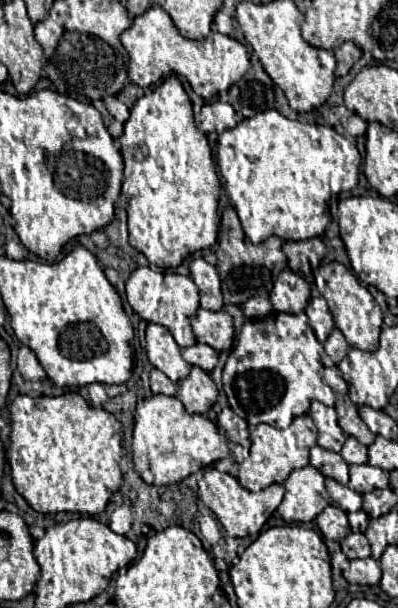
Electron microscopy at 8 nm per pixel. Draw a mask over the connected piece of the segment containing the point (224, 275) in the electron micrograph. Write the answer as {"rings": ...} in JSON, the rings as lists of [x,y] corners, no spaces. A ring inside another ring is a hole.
{"rings":[[[228,206],[222,214],[218,244],[220,244],[220,248],[216,250],[216,256],[218,256],[216,268],[218,268],[220,280],[222,280],[224,302],[242,306],[252,296],[268,298],[268,294],[274,286],[276,272],[286,268],[286,256],[282,251],[282,240],[278,236],[270,236],[268,240],[264,240],[260,244],[252,244],[244,234],[240,220],[236,216],[236,210],[232,206]],[[238,244],[242,244],[242,246],[238,246]]]}

